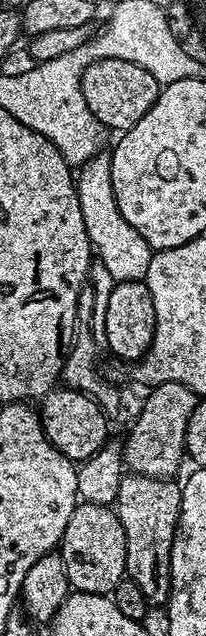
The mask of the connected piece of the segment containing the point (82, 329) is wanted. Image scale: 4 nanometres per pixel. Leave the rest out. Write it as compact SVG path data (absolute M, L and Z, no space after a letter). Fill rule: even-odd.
M100 263L92 264L87 272L87 282L77 299L77 319L75 320L75 339L71 342L63 358L61 381L66 388L75 389L91 397L107 414L108 418L115 419L119 413L119 393L111 381L103 378L99 370L99 360L105 354L105 310L109 303L109 295L117 284L114 277L109 275Z

